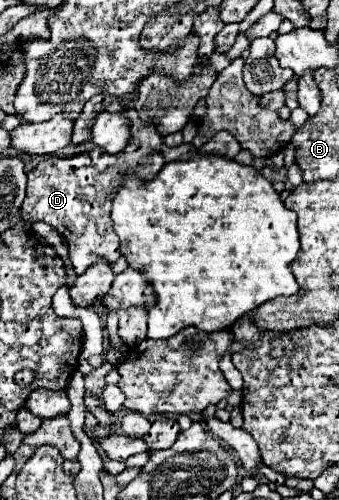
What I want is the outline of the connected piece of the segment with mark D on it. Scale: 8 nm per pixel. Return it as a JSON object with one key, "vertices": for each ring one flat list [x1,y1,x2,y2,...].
{"vertices":[[135,108,123,110,123,116,125,114,127,120,131,120,131,138,123,152,111,156,103,150,91,150,67,158,49,156,27,174,27,196,21,204,21,218,31,222,43,220,55,226,69,246,73,270,77,274,85,272,95,260,105,258,107,262,115,262,119,258,119,236,113,232,109,214,121,176,131,170,141,180,151,180,165,164,165,158,159,152,163,138,157,128,143,124]]}

